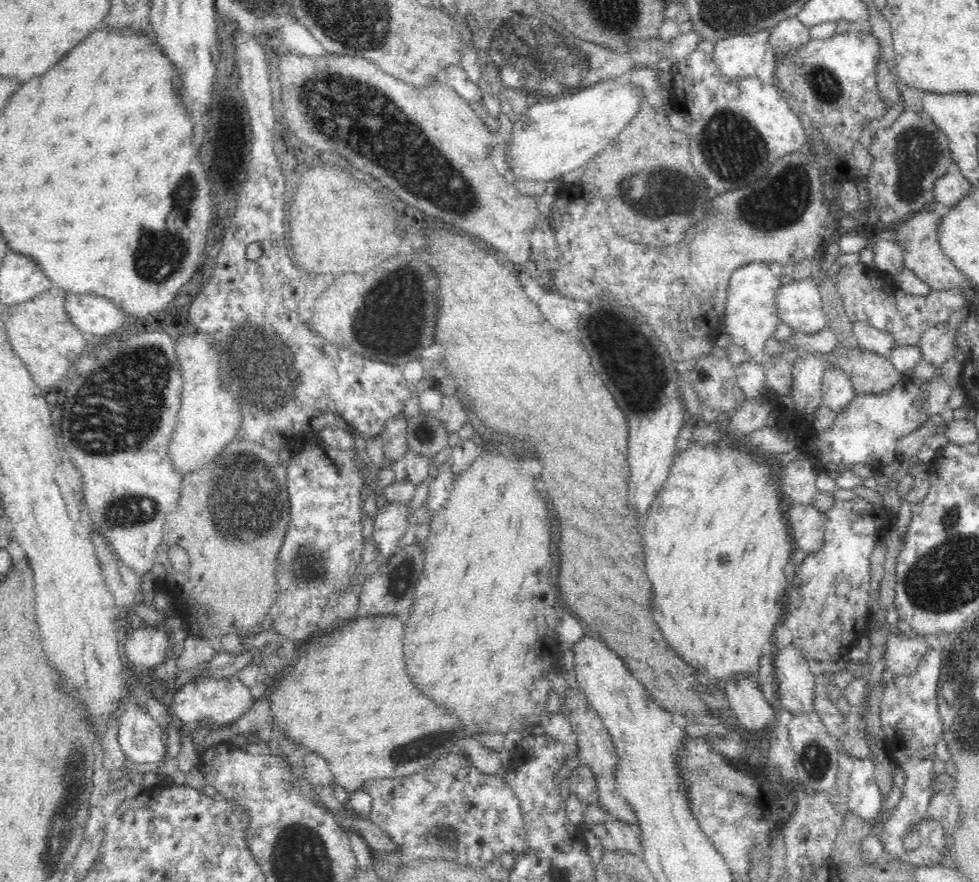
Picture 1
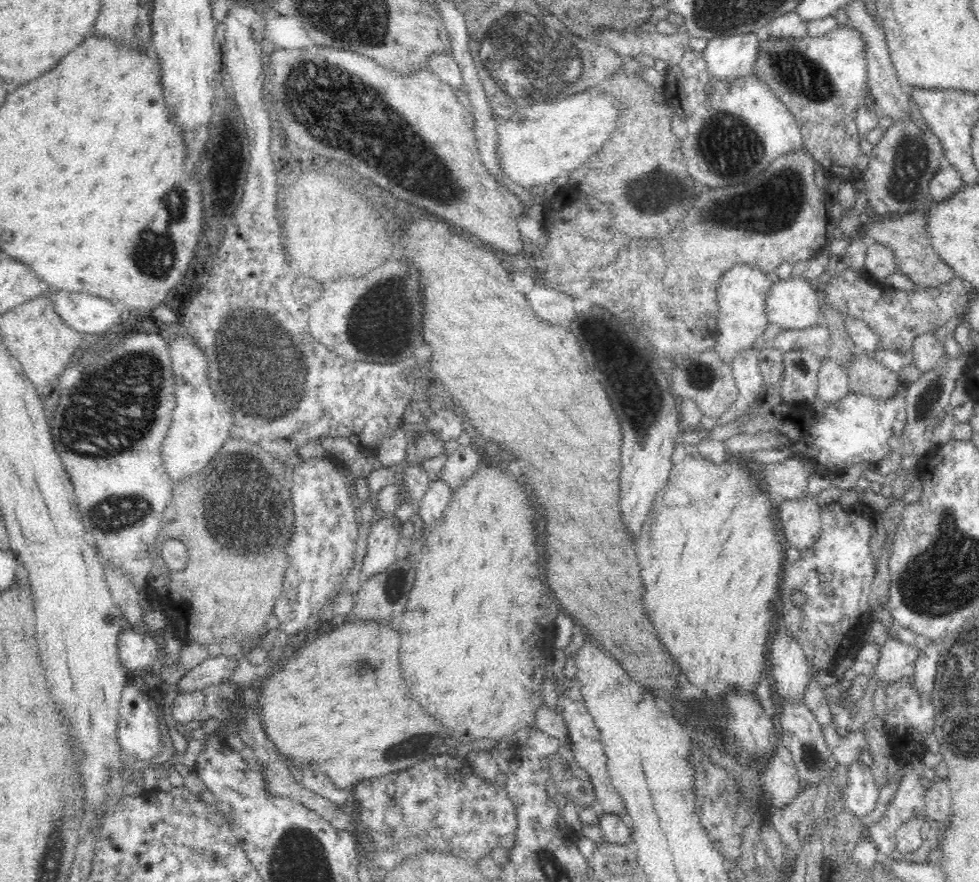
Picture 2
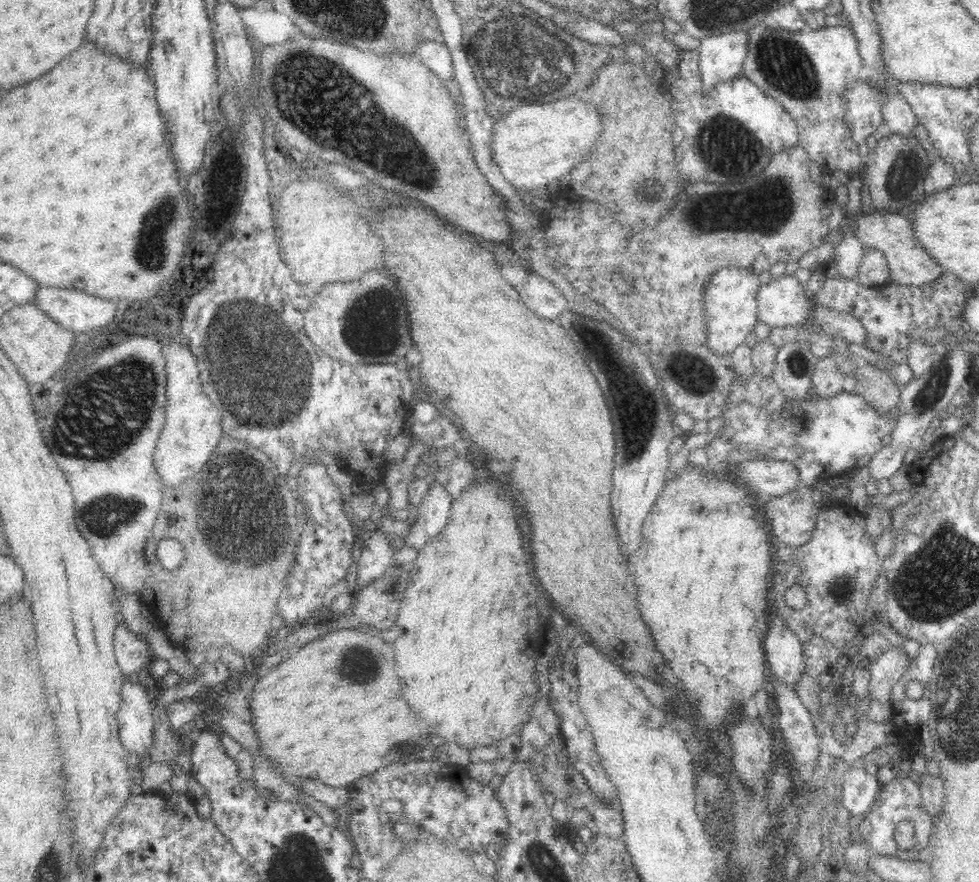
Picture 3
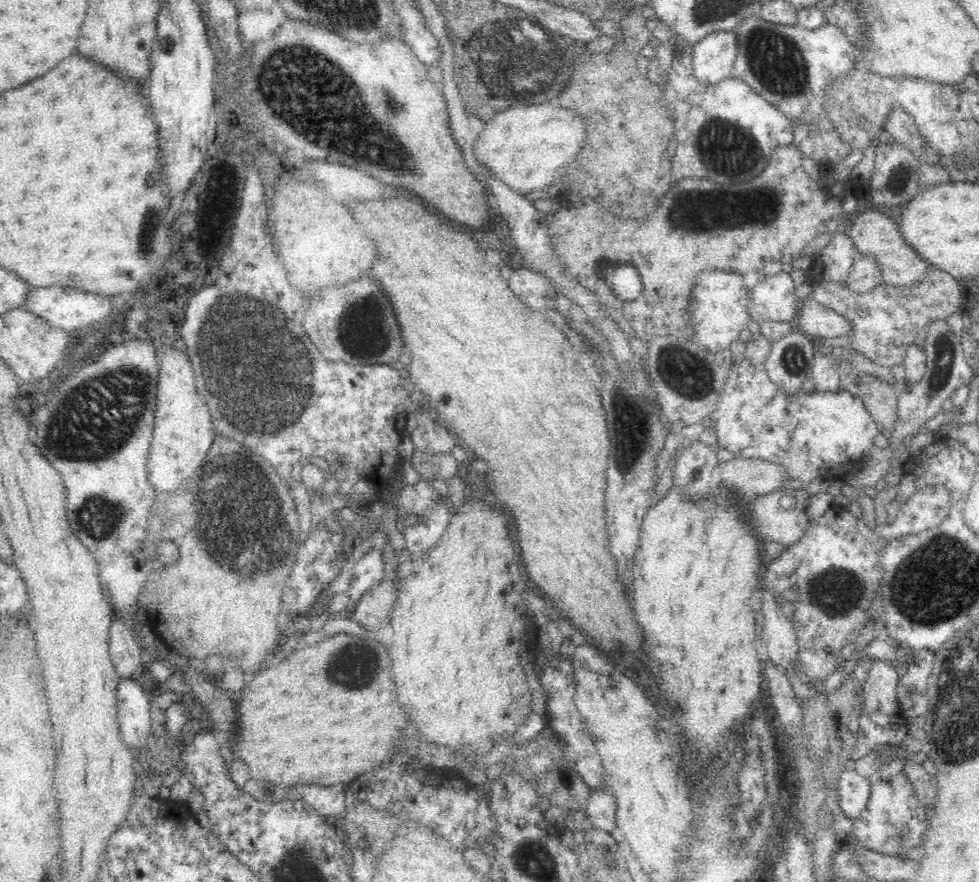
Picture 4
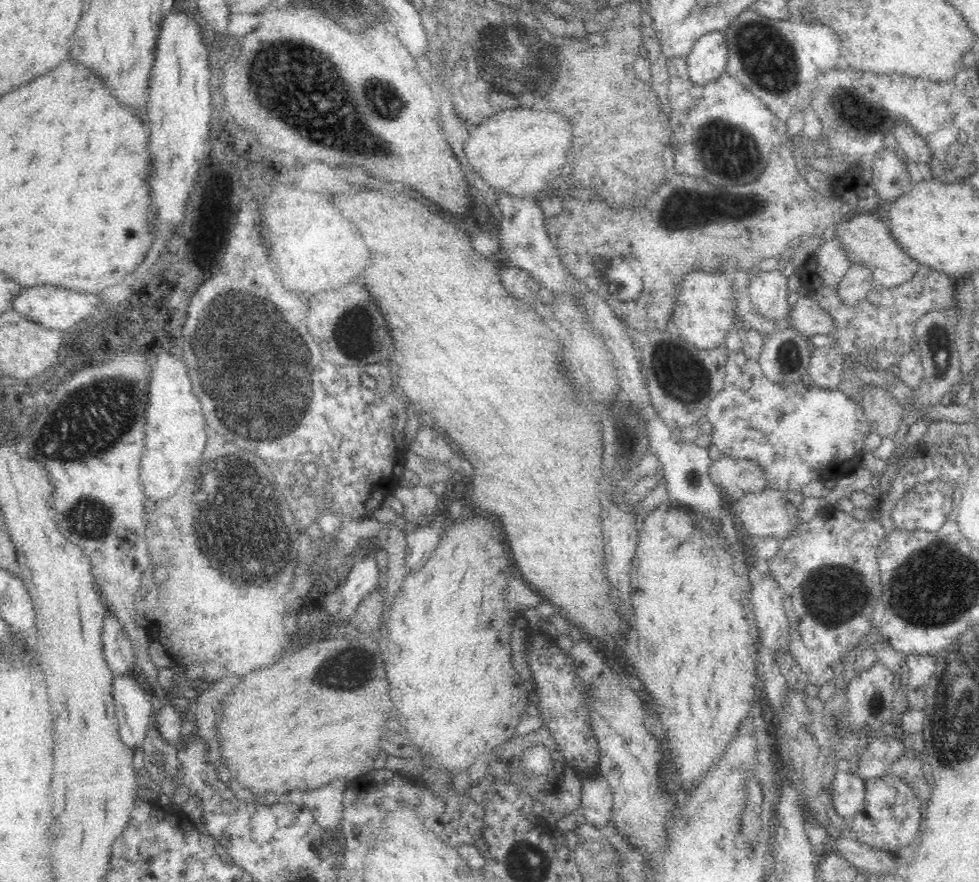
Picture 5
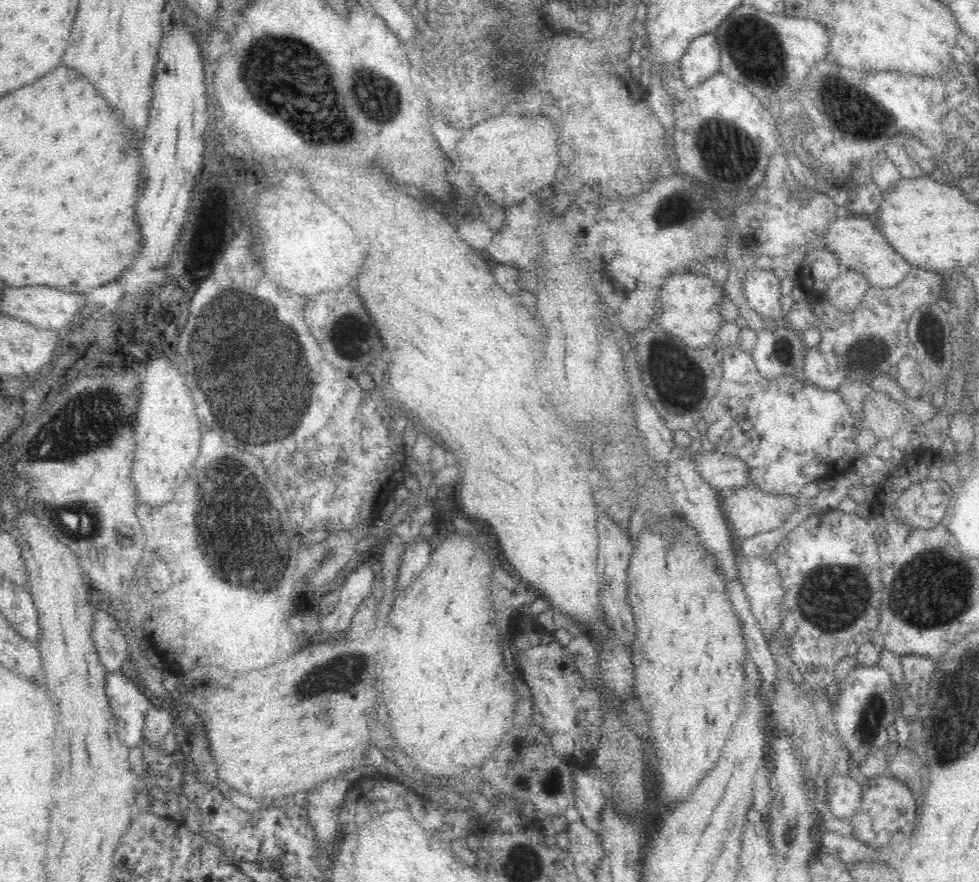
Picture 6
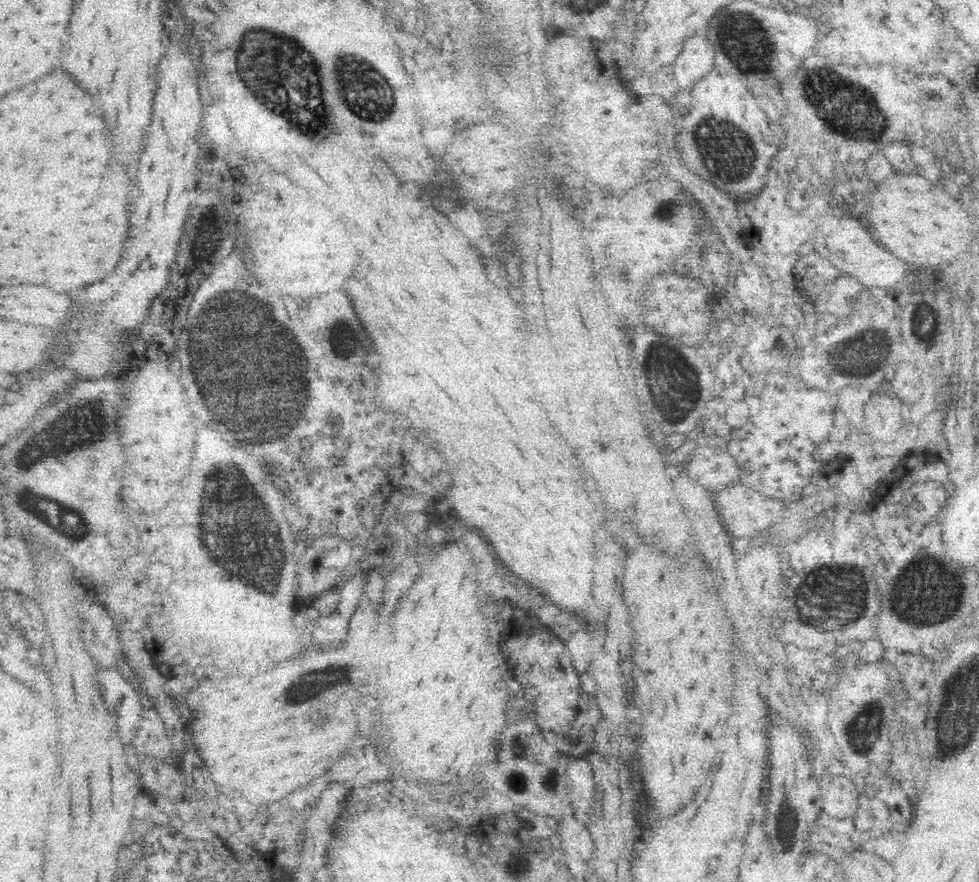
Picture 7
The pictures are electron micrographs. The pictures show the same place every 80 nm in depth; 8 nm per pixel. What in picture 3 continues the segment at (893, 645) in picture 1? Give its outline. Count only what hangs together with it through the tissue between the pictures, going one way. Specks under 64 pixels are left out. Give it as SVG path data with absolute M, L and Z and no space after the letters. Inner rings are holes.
M890 645L888 651L881 654L869 666L871 679L868 685L868 694L871 701L880 701L892 708L892 688L901 676L909 669L908 657L904 649L896 649Z

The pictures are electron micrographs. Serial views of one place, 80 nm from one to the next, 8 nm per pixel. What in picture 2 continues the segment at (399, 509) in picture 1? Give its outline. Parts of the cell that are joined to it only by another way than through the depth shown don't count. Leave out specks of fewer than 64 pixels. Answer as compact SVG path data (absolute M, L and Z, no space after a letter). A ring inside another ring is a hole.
M395 515L373 521L367 529L367 552L362 560L362 579L385 572L398 561L396 548L403 522Z

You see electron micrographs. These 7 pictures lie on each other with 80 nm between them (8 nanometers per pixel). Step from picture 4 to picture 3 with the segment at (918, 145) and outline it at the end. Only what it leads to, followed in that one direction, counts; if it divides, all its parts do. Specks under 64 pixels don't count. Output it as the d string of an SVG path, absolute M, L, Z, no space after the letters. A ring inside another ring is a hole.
M883 90L887 94L887 100L883 107L883 121L900 136L910 136L919 124L914 110L908 105L908 100L900 94L894 94L890 90Z

